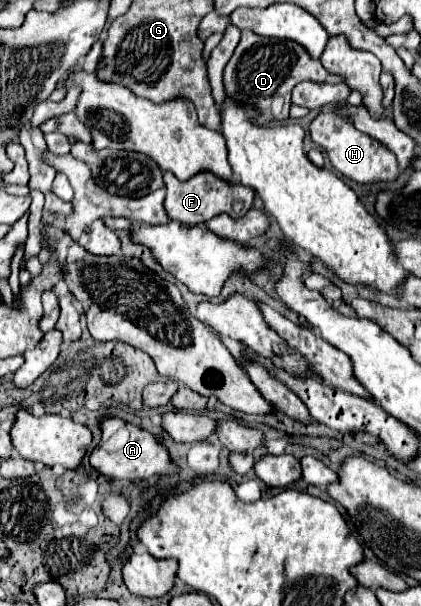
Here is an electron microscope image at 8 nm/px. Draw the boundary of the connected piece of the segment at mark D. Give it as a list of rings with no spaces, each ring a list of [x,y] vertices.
[[[251,31],[241,33],[241,41],[229,59],[223,75],[225,93],[227,97],[257,107],[261,111],[259,123],[269,121],[285,121],[289,117],[291,107],[291,89],[301,81],[327,81],[327,83],[341,83],[343,77],[329,73],[319,59],[313,59],[305,47],[295,41],[285,39],[269,39],[259,37]]]

